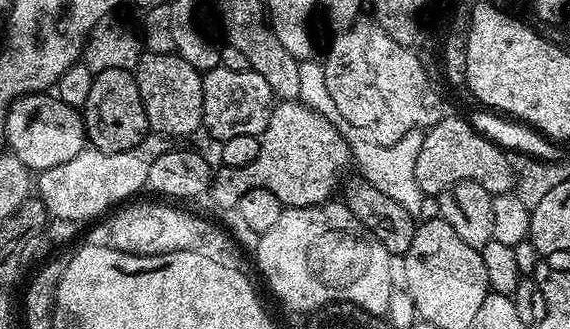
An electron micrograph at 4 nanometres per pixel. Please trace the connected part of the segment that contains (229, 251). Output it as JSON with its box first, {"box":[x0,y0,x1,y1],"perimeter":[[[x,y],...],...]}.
{"box":[86,200,246,269],"perimeter":[[[136,200],[131,204],[121,205],[119,208],[113,209],[103,220],[97,221],[92,227],[97,226],[89,232],[88,238],[86,238],[87,245],[114,248],[126,252],[130,256],[165,254],[171,250],[189,250],[217,258],[222,264],[226,264],[226,268],[245,269],[246,264],[243,258],[245,255],[238,252],[235,245],[230,244],[229,235],[216,222],[217,227],[214,223],[207,222],[206,219],[199,218],[196,214],[187,214],[186,211],[179,210],[176,207],[179,205],[176,204],[159,206],[156,202],[140,201]]]}

